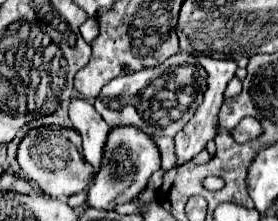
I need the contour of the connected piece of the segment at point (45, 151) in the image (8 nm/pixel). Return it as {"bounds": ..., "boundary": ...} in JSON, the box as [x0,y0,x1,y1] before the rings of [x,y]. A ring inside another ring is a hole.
{"bounds":[16,126,94,200],"boundary":[[[40,126],[28,130],[18,146],[16,160],[30,182],[34,182],[46,196],[58,200],[66,200],[68,196],[82,192],[94,174],[94,166],[82,156],[82,140],[74,128]]]}

